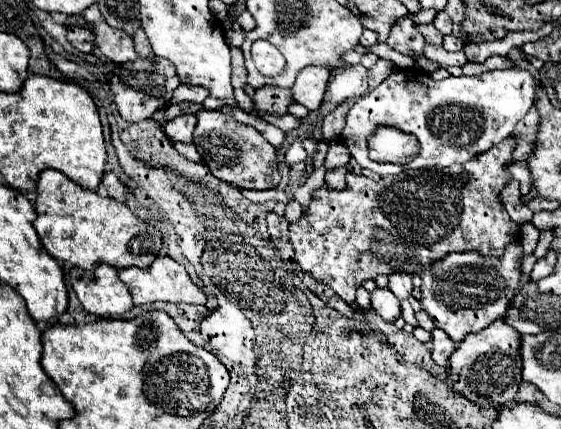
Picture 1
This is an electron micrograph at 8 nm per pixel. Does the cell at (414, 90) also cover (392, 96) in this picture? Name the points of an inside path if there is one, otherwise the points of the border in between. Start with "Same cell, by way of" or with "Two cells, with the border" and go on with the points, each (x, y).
Same cell, by way of (405, 96)

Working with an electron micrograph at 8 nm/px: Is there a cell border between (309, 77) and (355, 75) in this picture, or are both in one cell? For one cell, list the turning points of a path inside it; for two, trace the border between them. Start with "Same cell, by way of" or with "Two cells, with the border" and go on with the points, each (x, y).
Two cells, with the border (319, 110), (323, 102), (324, 94), (326, 93), (326, 88), (332, 70)

